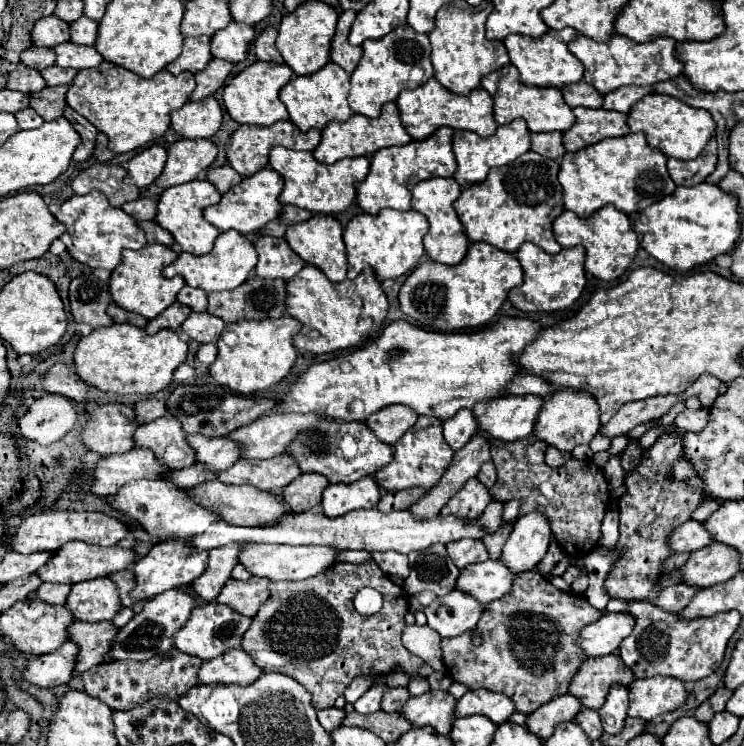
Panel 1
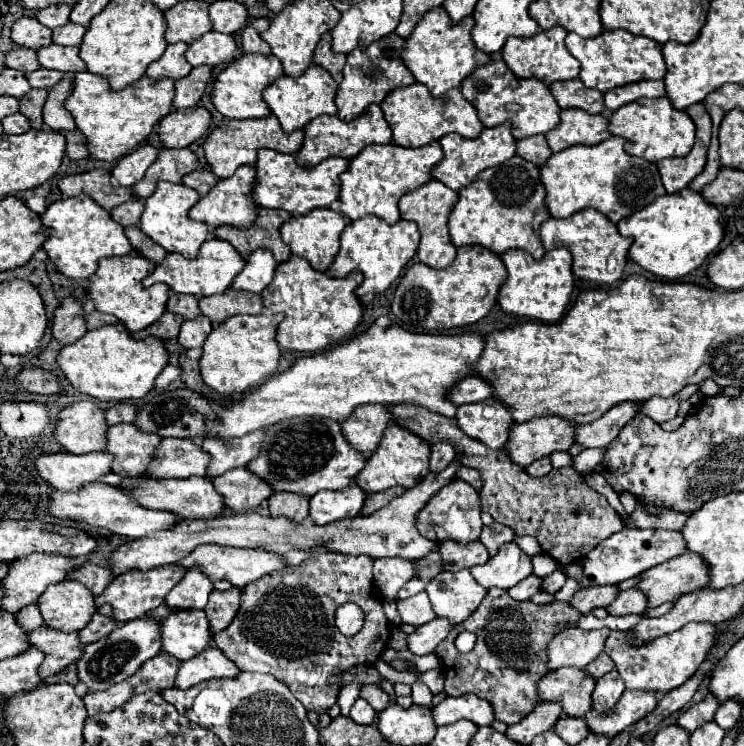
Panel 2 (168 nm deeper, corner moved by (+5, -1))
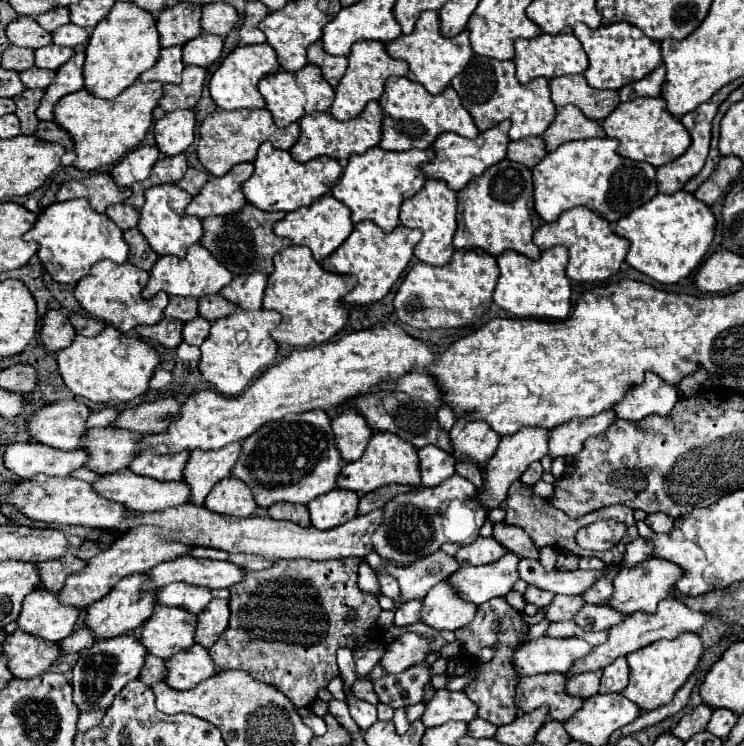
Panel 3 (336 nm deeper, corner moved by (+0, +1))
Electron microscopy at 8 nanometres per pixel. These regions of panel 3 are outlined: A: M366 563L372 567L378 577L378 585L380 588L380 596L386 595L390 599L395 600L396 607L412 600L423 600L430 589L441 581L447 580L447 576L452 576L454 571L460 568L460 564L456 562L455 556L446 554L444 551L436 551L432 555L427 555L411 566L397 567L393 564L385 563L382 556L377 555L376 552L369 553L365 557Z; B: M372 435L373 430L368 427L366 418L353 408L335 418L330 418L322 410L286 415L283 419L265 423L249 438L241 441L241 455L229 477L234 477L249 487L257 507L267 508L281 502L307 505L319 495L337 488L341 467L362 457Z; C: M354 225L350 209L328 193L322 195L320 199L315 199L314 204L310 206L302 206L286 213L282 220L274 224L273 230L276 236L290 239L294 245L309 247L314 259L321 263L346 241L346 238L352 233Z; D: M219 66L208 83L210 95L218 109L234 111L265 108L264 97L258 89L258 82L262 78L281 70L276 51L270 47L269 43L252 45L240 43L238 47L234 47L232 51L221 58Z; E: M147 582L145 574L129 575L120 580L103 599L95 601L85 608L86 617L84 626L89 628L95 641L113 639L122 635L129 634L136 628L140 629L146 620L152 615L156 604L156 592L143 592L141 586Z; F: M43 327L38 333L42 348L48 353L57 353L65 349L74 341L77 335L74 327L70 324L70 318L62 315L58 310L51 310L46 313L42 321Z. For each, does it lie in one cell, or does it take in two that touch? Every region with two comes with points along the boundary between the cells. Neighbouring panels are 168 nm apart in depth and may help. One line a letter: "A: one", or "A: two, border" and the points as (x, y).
A: two, border (374, 570), (382, 570), (395, 578), (399, 589), (397, 600)
B: two, border (331, 418), (330, 426), (337, 453), (345, 462)
C: one
D: one
E: one
F: one

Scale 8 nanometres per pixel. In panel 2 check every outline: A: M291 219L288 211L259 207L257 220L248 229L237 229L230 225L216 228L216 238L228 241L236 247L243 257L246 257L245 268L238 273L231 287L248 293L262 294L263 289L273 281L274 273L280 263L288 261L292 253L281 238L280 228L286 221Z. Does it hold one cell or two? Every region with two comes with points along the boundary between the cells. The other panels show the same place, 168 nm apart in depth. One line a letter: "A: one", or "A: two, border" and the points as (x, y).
A: two, border (246, 257), (253, 250), (262, 247), (266, 248), (280, 262)

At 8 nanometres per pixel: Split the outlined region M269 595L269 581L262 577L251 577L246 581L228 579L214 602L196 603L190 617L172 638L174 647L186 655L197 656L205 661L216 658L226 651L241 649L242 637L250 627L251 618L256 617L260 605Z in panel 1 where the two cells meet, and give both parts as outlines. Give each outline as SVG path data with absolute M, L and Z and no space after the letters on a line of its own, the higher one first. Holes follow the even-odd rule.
M251 577L246 581L228 579L221 588L216 602L235 610L238 615L256 617L260 605L269 595L269 581Z
M216 601L210 603L196 603L190 617L172 638L174 647L186 655L197 656L205 661L216 658L226 651L241 649L242 637L250 627L249 617L238 615L235 610Z

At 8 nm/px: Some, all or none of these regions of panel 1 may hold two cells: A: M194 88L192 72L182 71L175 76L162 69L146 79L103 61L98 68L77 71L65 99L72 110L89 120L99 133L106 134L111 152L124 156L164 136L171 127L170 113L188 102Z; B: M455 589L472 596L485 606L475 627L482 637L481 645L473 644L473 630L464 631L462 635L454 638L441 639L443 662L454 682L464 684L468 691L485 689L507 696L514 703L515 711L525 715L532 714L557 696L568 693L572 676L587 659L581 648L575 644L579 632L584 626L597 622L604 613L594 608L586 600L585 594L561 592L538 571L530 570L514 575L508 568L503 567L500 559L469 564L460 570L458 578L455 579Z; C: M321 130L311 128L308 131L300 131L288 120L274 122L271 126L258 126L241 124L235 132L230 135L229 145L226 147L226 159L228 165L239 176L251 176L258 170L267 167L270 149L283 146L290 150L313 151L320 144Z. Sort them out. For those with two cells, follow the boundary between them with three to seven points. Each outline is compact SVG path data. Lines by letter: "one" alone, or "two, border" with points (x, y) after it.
A: one
B: two, border (515, 575), (508, 591), (499, 598), (484, 604)
C: one

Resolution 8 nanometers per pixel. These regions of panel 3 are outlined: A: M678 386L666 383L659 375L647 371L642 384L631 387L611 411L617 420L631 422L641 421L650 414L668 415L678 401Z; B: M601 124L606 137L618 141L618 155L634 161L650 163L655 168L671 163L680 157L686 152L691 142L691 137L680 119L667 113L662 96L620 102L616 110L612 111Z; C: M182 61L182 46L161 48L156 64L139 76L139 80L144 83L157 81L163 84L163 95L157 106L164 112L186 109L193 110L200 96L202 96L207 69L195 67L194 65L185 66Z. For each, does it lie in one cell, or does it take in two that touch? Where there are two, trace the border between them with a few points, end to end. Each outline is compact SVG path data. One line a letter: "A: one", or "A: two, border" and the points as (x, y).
A: one
B: one
C: two, border (184, 65), (178, 84), (167, 83), (163, 85)

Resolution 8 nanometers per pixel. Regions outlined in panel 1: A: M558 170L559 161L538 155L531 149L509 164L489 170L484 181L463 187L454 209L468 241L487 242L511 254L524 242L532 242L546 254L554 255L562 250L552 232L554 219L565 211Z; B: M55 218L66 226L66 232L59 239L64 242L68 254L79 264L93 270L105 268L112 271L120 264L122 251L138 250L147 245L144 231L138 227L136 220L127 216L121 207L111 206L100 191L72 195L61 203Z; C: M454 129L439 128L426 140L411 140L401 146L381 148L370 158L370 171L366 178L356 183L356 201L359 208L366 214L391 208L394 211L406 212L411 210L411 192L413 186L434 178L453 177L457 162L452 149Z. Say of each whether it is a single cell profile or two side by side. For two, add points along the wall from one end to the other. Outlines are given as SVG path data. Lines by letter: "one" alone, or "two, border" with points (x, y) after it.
A: one
B: one
C: one

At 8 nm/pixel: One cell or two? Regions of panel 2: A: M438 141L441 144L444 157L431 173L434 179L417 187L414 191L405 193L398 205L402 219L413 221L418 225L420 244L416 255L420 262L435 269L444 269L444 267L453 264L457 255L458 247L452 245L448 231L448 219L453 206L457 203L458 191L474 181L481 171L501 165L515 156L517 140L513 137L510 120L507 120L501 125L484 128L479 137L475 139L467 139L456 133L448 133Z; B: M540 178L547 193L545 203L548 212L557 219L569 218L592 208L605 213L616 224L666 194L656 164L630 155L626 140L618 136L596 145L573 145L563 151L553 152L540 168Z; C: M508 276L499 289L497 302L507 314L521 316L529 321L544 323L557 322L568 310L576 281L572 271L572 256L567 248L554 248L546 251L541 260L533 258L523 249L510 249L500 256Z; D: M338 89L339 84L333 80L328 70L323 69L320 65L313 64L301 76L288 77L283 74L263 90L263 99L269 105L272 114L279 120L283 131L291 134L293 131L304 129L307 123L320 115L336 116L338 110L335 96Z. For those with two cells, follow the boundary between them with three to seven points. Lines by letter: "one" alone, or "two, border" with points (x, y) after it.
A: two, border (434, 179), (440, 180), (457, 192)
B: one
C: one
D: one

